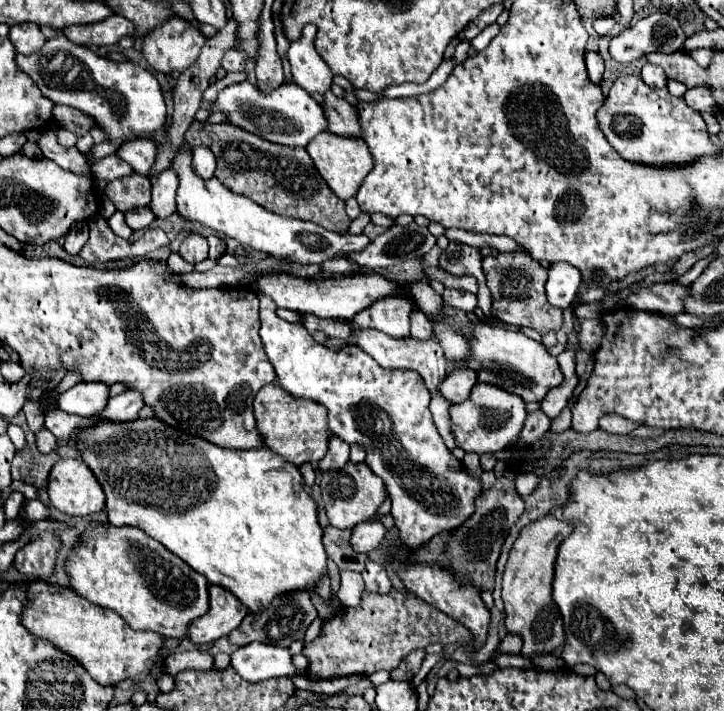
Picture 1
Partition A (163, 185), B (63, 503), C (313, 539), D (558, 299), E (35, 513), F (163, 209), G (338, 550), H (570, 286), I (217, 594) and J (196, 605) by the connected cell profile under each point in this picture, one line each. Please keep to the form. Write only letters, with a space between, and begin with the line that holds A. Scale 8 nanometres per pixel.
A F
B
C
D H
E
G
I
J

